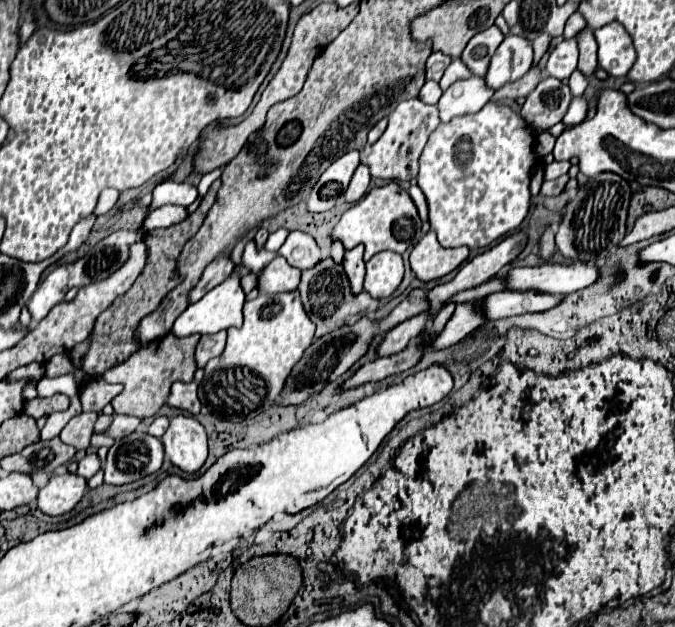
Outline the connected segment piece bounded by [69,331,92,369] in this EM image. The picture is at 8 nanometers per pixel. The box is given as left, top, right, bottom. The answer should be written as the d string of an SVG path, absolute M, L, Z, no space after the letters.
M92 331L87 339L83 341L83 343L79 343L77 347L73 347L71 351L69 351L69 359L71 359L71 363L73 363L73 367L75 369L81 369L81 357L87 353L87 349L89 349L89 341L91 341L90 337L92 335Z

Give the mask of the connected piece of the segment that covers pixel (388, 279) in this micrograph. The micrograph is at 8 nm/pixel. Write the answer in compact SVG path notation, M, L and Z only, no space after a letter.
M383 251L367 263L365 291L375 299L387 299L403 279L403 259L399 253Z

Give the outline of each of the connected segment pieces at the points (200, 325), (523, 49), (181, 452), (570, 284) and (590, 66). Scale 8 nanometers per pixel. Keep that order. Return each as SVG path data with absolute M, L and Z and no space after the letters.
M233 271L219 287L215 287L215 291L207 293L201 301L191 303L173 323L173 333L177 337L187 337L193 333L219 333L221 329L229 329L229 327L239 327L243 323L243 303L245 303L245 293L239 285L239 273Z
M507 35L499 49L495 51L485 81L491 89L499 89L523 77L533 65L533 49L527 39L517 35Z
M177 415L161 437L165 457L185 473L195 473L207 461L207 435L191 415Z
M543 263L535 269L515 267L507 273L507 289L547 291L551 295L569 295L593 285L599 279L599 263Z
M587 27L577 35L579 41L579 71L591 77L597 71L597 43L593 31Z

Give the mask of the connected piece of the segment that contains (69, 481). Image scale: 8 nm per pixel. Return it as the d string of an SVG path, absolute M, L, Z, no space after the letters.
M53 475L51 481L39 491L39 509L51 517L65 515L81 501L85 489L87 481L83 481L79 475Z

